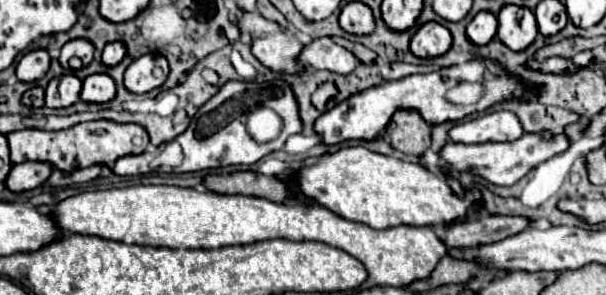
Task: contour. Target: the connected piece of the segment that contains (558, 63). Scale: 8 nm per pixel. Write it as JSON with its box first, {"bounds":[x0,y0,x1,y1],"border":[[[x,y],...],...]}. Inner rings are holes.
{"bounds":[531,56,579,72],"border":[[[555,56],[555,58],[549,58],[545,64],[531,60],[531,68],[543,70],[543,72],[571,72],[571,68],[579,68],[579,66],[573,64],[573,60],[565,60],[565,58]]]}

